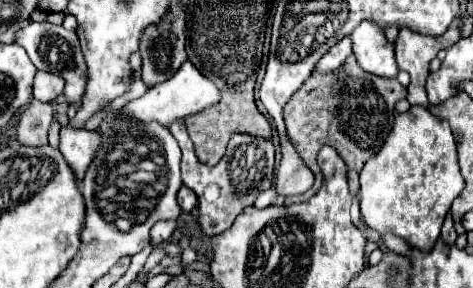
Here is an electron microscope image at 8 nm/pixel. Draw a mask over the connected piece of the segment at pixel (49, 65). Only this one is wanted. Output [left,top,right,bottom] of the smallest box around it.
[17,22,85,104]

